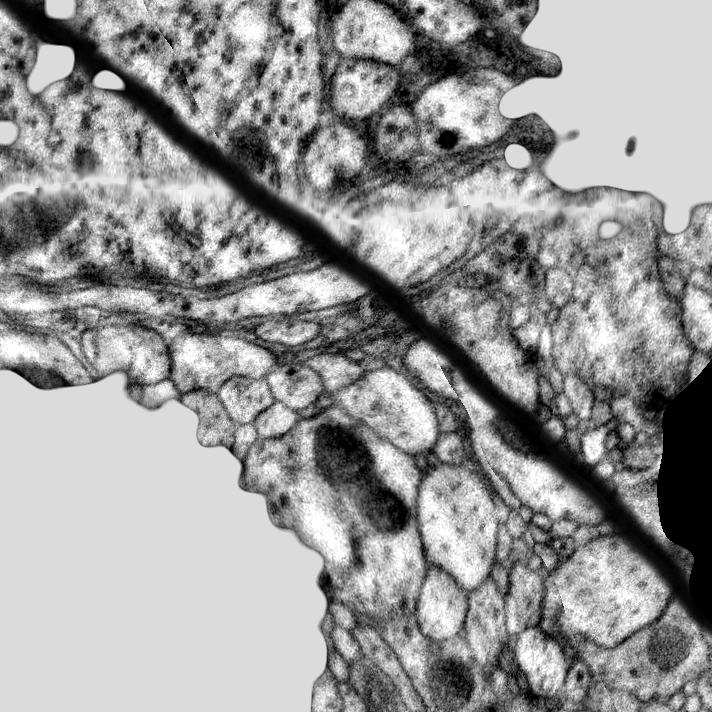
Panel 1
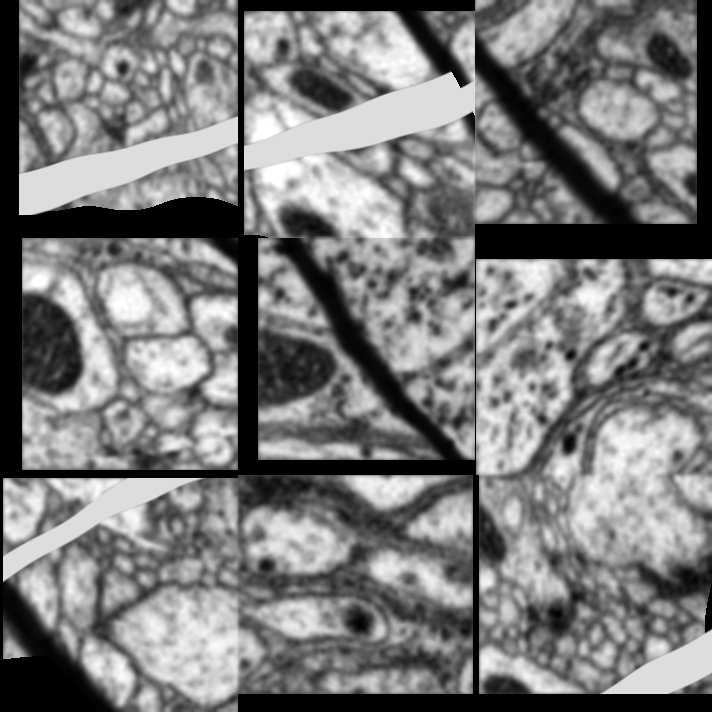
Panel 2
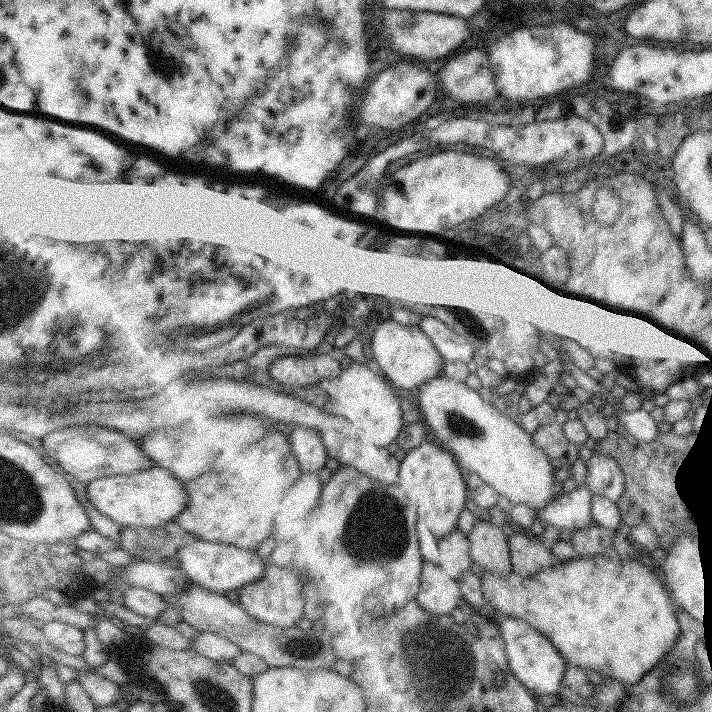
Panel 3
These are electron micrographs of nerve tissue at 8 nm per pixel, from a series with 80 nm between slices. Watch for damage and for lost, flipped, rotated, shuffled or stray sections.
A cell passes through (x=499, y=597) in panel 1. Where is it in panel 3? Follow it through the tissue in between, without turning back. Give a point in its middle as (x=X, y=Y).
(x=453, y=552)

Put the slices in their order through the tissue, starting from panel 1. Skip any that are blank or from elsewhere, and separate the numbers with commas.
1, 2, 3

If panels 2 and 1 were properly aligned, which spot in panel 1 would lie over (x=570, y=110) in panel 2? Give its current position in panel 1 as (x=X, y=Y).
(x=391, y=355)

